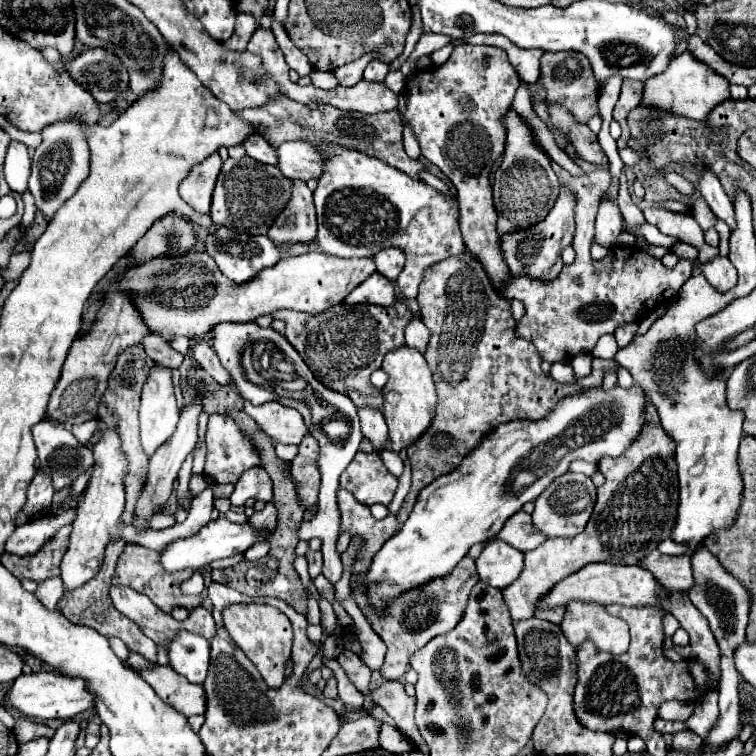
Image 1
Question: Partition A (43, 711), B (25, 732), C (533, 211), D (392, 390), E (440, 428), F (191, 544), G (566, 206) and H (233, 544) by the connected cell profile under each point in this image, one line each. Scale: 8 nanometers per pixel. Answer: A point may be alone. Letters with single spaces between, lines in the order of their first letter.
A
B
C
D
E
F H
G

